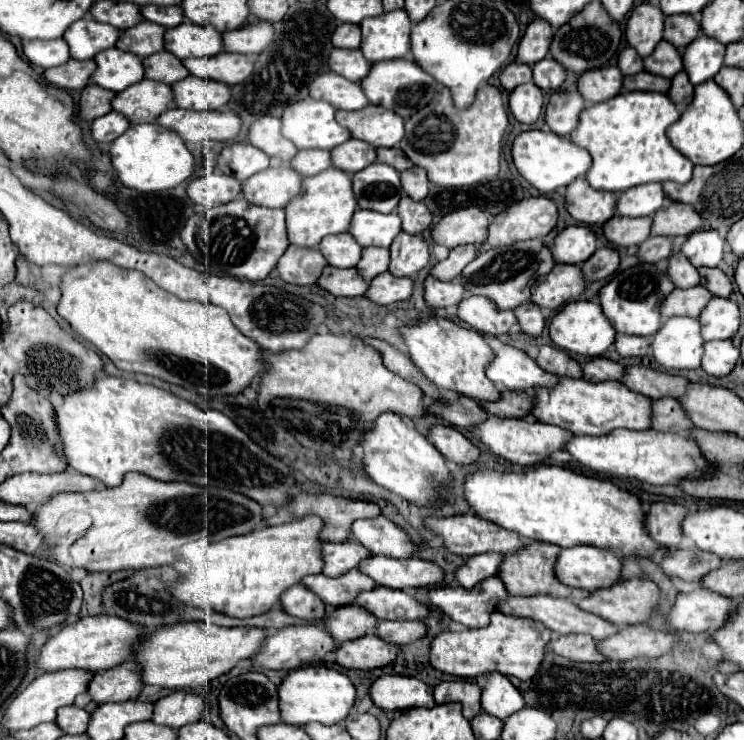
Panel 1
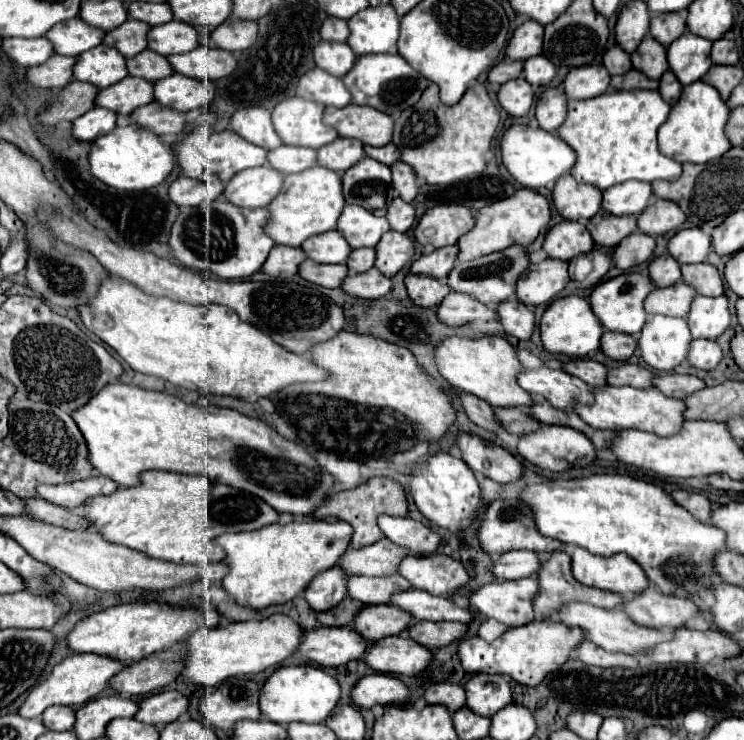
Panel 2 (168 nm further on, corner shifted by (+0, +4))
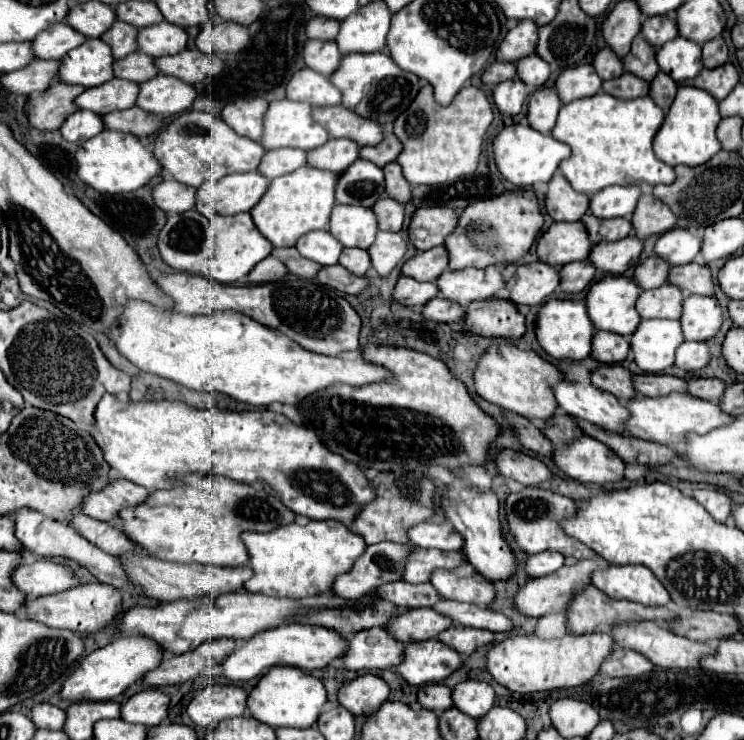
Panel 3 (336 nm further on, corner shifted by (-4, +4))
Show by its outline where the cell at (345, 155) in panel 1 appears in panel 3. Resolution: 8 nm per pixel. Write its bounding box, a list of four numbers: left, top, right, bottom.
[308,139,360,175]

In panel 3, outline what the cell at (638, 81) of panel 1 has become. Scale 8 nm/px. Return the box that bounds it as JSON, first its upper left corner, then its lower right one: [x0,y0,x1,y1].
[604,73,650,99]

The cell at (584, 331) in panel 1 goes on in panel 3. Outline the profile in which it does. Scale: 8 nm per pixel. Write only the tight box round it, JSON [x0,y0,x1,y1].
[536,299,594,361]

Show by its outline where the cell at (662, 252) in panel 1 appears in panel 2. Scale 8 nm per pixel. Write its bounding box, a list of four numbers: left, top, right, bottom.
[612,233,656,271]

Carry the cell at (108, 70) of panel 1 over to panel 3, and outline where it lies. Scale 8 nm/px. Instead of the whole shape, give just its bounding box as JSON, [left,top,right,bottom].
[58,39,114,87]

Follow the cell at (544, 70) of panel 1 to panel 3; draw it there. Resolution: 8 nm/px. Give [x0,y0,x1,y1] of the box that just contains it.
[516,55,550,87]

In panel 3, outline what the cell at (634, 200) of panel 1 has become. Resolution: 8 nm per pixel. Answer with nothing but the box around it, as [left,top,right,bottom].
[590,187,642,217]

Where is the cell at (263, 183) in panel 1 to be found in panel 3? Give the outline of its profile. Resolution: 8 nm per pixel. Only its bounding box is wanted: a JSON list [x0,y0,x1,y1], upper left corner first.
[214,173,270,215]

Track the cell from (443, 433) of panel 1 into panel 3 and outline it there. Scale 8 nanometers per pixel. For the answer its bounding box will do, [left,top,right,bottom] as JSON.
[494,449,552,485]

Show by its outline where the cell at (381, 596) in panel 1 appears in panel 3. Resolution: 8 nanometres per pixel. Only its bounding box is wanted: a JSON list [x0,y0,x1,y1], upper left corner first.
[434,599,512,631]

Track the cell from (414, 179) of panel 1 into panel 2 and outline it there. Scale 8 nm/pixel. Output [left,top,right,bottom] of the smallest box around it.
[390,161,418,203]

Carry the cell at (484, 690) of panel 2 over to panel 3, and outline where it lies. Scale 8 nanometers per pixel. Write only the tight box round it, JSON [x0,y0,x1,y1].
[452,681,496,719]

